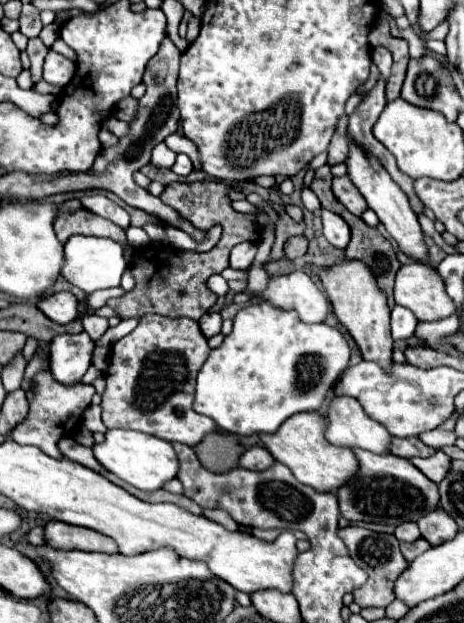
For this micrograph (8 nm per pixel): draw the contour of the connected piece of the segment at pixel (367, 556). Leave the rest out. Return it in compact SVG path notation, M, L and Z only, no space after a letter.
M348 525L344 529L338 529L338 537L346 543L350 557L356 561L356 565L368 573L368 581L358 591L354 591L354 601L360 607L386 607L386 605L390 605L394 601L394 593L392 593L394 579L408 565L398 549L398 539L394 539L394 535L374 533L370 529L358 527L358 525Z

